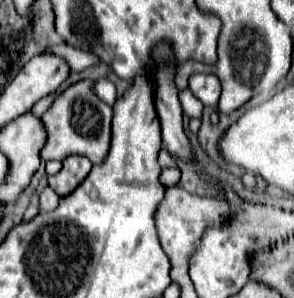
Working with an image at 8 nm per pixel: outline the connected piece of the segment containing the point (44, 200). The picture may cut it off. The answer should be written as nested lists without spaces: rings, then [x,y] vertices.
[[[43,189],[43,193],[39,195],[39,213],[51,213],[55,207],[59,205],[57,195],[51,189]]]

